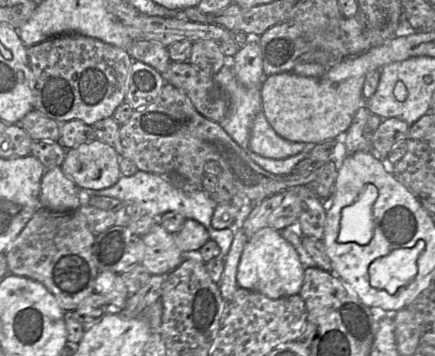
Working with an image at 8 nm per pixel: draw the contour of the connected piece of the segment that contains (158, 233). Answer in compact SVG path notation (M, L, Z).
M159 223L142 236L141 261L151 275L169 273L184 259L185 255L177 247L174 237Z

